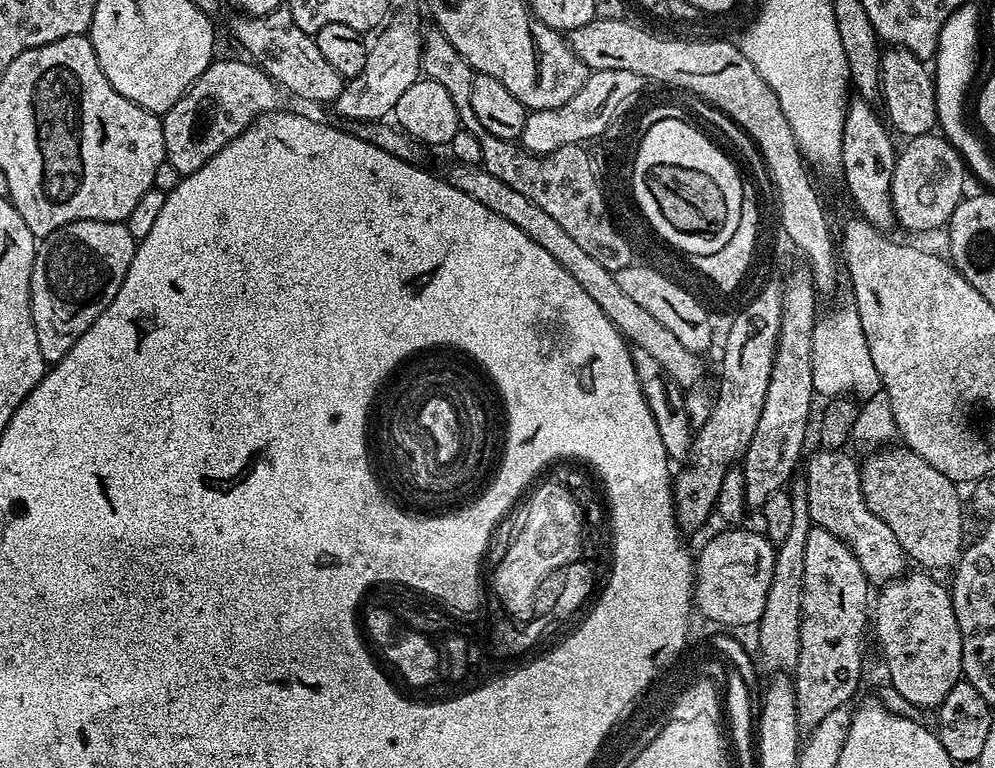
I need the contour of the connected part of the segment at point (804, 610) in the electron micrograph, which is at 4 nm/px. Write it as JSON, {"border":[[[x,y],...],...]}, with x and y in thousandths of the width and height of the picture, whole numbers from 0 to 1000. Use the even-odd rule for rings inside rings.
{"border":[[[816,686],[813,699],[810,704],[810,727],[809,727],[809,762],[806,763],[806,792],[805,792],[805,833],[804,850],[802,852],[801,865],[798,871],[798,895],[800,898],[800,923],[802,924],[802,940],[805,949],[818,949],[832,930],[837,928],[842,921],[853,915],[855,906],[859,904],[860,895],[864,891],[864,879],[868,875],[868,816],[874,813],[874,776],[872,781],[872,770],[874,762],[870,747],[860,723],[857,721],[854,711],[839,698],[829,688]]]}

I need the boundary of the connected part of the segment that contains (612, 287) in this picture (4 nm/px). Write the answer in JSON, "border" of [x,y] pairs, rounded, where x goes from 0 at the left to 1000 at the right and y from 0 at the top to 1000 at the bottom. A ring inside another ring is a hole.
{"border":[[[455,212],[453,217],[454,225],[449,225],[448,229],[450,238],[472,253],[472,258],[480,258],[480,263],[484,263],[488,273],[505,279],[505,284],[521,294],[521,299],[525,299],[529,310],[537,310],[537,315],[541,315],[541,320],[545,320],[545,326],[549,326],[549,331],[553,331],[553,336],[557,336],[561,346],[568,349],[573,362],[577,362],[577,367],[581,367],[581,372],[585,372],[585,378],[589,378],[589,383],[593,383],[593,388],[597,388],[601,398],[605,398],[609,414],[613,414],[615,423],[627,439],[635,448],[645,451],[645,456],[650,456],[656,466],[661,466],[661,477],[665,477],[667,486],[683,501],[684,507],[690,508],[707,496],[704,493],[708,490],[709,465],[703,458],[689,456],[689,451],[685,451],[685,445],[681,445],[681,440],[677,440],[677,435],[673,435],[673,430],[669,430],[669,424],[665,424],[661,414],[655,413],[652,406],[645,404],[645,398],[641,398],[641,393],[635,392],[621,374],[619,355],[609,352],[605,341],[593,336],[593,331],[589,331],[589,326],[585,326],[585,320],[581,320],[581,315],[577,315],[577,310],[573,310],[573,305],[569,305],[569,299],[565,299],[565,294],[561,294],[561,289],[553,284],[553,279],[549,279],[549,273],[545,273],[544,268],[538,267],[528,254],[521,253],[517,242],[509,242],[505,232],[496,232],[496,227],[492,227],[485,216]]]}

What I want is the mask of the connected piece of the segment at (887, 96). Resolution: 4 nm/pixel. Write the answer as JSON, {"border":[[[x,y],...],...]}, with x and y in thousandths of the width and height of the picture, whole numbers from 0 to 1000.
{"border":[[[892,60],[885,66],[884,103],[886,132],[890,135],[890,154],[895,165],[909,176],[909,180],[926,177],[942,165],[940,141],[940,107],[938,90],[925,78],[915,65]]]}

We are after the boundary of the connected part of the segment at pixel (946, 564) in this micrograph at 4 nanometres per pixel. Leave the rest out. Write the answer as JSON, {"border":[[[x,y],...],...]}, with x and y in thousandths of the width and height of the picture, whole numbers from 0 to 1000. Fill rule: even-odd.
{"border":[[[888,581],[876,586],[864,604],[866,643],[870,656],[890,685],[918,736],[929,742],[960,741],[971,712],[969,661],[965,658],[962,626],[939,612],[931,596],[912,581]]]}

